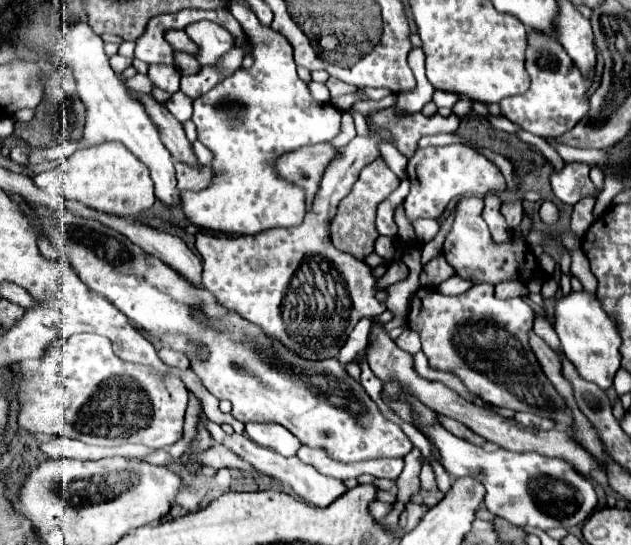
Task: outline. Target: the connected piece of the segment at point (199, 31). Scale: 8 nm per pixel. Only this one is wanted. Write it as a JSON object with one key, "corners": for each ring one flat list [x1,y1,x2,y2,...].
{"corners":[[197,21,191,23,189,27,185,27,187,35,193,39,193,43,197,43,199,51,195,55,195,59,199,61,201,67,213,67,219,63,219,59,235,47,235,39,229,31,225,31,225,27,211,23,211,21]]}

